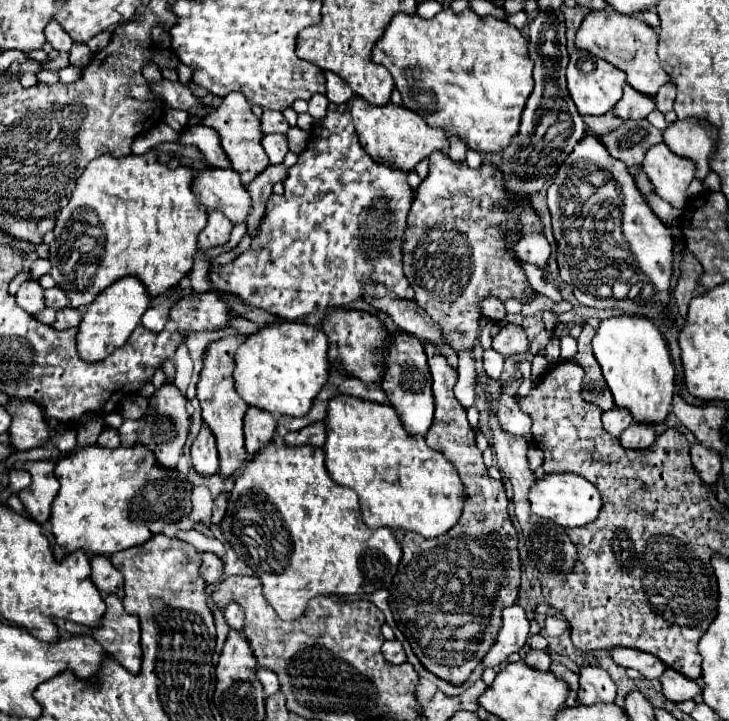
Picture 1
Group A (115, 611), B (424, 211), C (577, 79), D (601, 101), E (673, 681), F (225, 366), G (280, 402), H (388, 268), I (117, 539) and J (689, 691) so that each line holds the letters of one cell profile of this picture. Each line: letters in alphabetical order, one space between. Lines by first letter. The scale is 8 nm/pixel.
A
B
C D
E J
F
G
H
I

